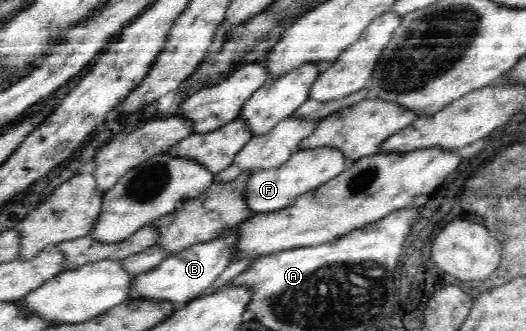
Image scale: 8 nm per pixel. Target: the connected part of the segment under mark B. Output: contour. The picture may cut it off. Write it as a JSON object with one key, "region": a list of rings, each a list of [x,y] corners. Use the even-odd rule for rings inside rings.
{"region":[[[236,229],[230,230],[217,239],[186,247],[179,253],[169,255],[153,269],[137,274],[133,277],[130,294],[133,293],[134,297],[138,299],[172,302],[177,306],[195,300],[230,264],[231,250],[235,241],[233,232],[236,232]]]}

